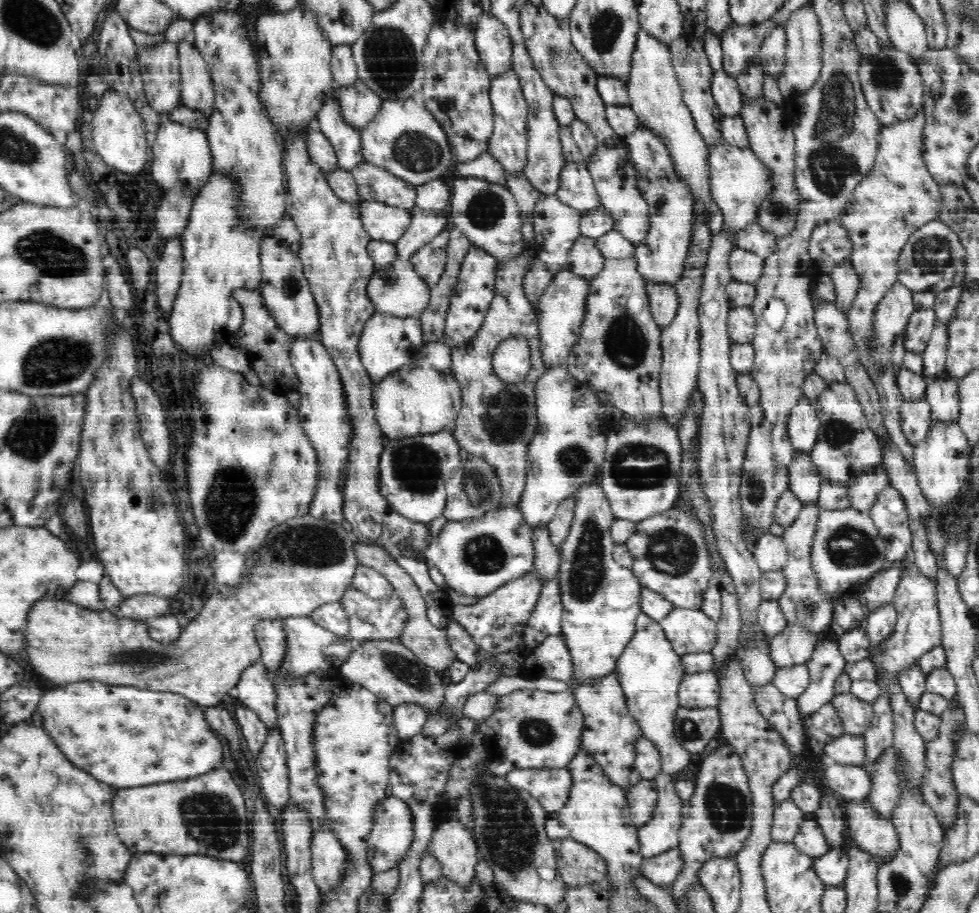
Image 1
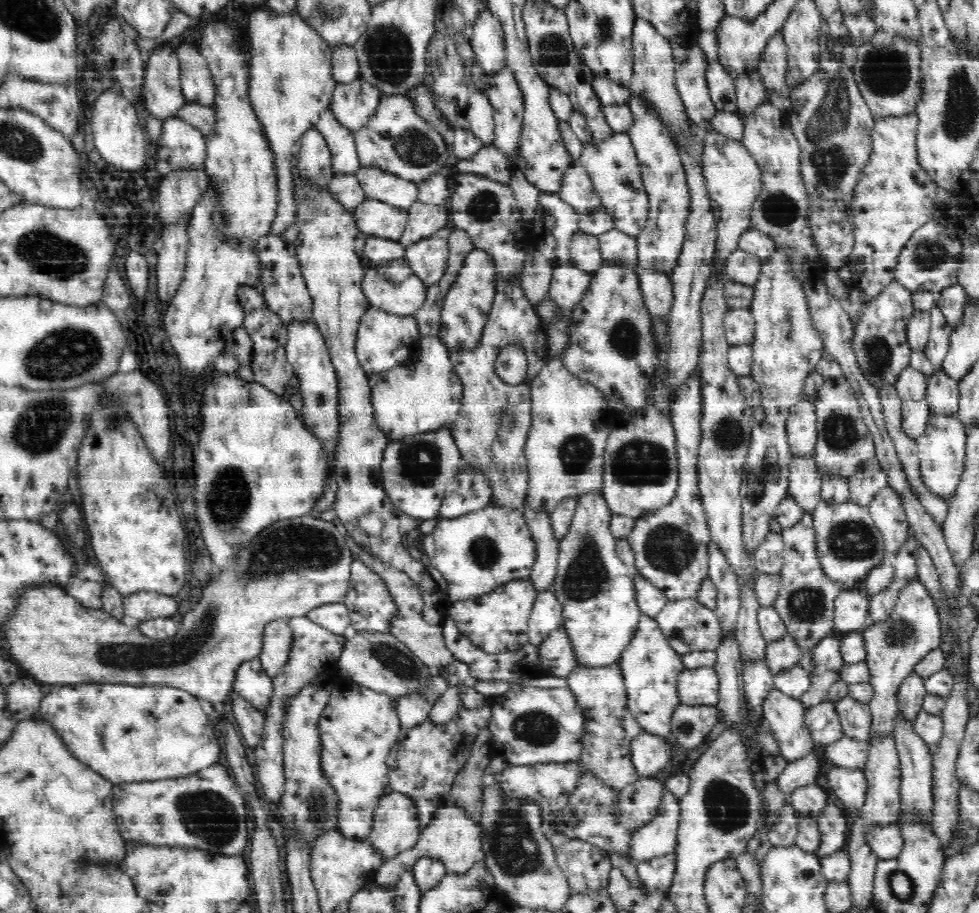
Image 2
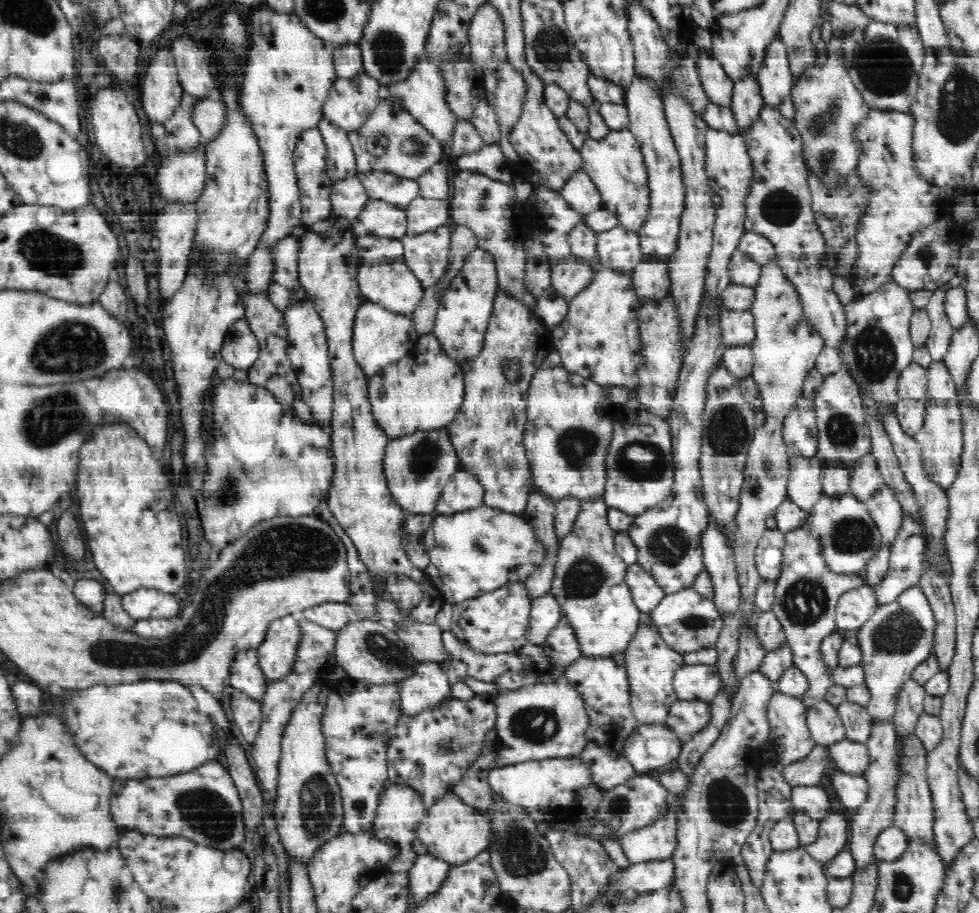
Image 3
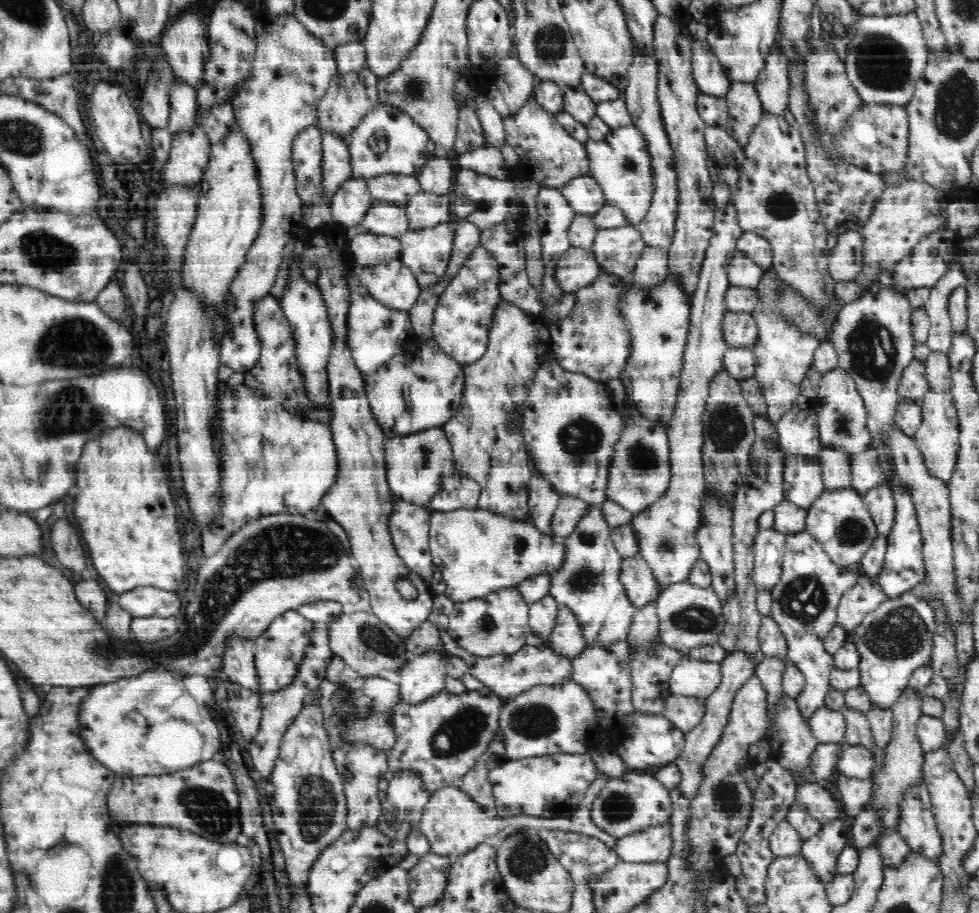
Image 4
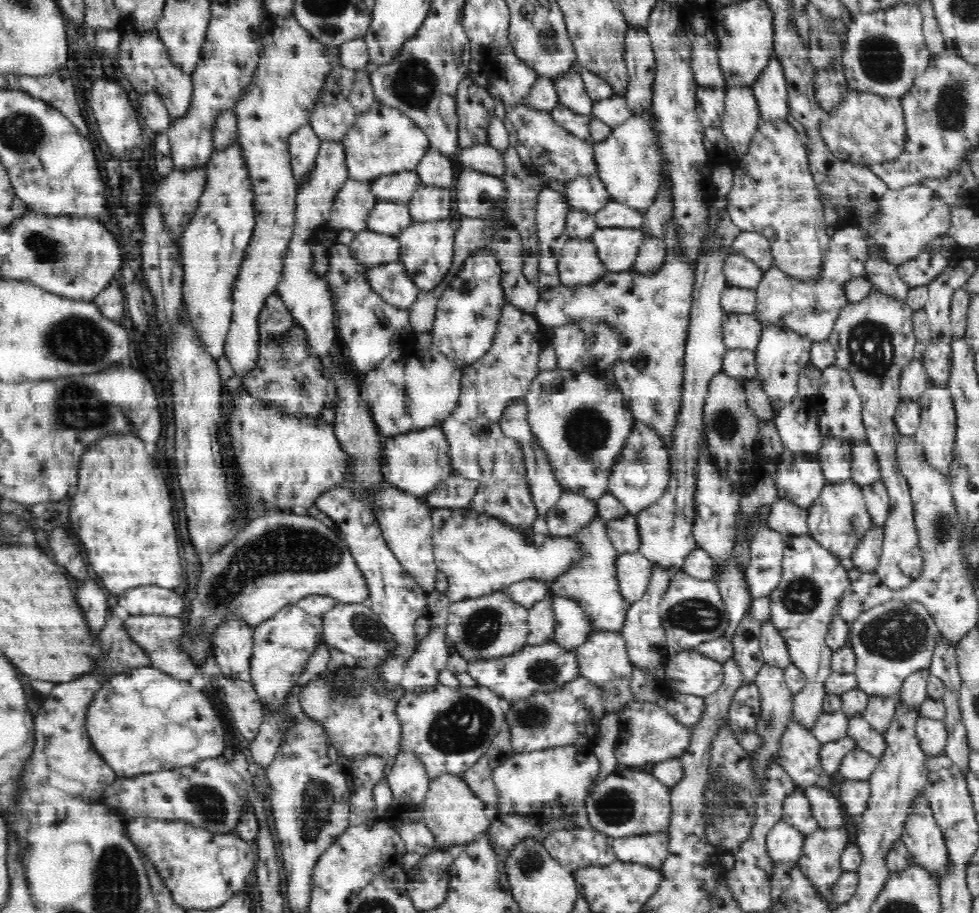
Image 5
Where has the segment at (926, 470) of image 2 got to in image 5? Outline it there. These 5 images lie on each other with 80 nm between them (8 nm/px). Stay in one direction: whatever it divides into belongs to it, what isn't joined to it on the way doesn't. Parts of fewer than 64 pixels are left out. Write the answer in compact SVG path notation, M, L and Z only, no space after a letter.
M929 385L917 400L921 406L920 424L915 432L915 439L923 448L925 459L943 475L949 474L956 442L957 416L953 405L953 396L948 386Z

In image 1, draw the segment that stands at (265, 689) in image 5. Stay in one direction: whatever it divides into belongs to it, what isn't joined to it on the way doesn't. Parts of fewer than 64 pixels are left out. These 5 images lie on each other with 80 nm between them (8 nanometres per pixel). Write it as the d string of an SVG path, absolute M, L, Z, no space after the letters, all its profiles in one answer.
M268 618L258 621L256 628L256 641L261 650L261 662L273 674L281 667L286 650L284 623L282 620Z

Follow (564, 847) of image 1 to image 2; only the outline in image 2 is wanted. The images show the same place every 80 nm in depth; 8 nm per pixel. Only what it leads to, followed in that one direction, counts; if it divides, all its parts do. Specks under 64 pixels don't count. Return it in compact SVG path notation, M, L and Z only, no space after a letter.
M554 835L549 840L557 863L568 879L571 894L602 890L609 886L612 862L604 851L592 843L564 835Z

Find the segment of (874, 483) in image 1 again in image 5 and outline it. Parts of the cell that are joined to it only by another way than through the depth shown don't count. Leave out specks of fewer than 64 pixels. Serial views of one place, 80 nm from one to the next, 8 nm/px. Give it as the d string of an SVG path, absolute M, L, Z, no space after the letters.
M860 443L851 450L851 479L861 488L880 481L880 467L876 451L867 443Z

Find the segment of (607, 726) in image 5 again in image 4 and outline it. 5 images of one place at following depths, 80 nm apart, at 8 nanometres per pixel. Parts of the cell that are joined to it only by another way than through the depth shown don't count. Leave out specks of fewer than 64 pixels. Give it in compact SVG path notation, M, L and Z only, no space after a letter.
M604 774L597 776L594 782L588 786L586 794L578 807L567 817L557 816L557 818L537 818L536 816L507 816L506 818L496 817L488 818L484 808L480 807L478 801L470 799L460 788L449 785L439 788L431 793L428 802L424 807L418 828L428 839L430 851L442 856L460 856L472 852L476 847L482 846L484 840L492 836L500 836L500 832L514 832L518 828L528 828L538 832L549 830L562 830L564 832L576 832L584 836L592 836L602 840L610 849L614 849L617 838L612 837L592 821L590 810L595 798L607 783Z

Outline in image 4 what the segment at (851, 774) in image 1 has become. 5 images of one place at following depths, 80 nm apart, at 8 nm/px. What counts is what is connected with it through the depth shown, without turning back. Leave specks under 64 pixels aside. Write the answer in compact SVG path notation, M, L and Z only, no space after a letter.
M840 774L837 786L848 817L855 818L872 799L873 781L871 778L862 780Z

